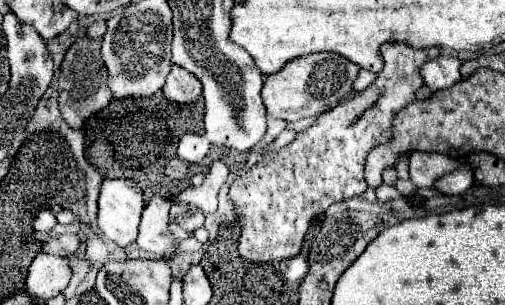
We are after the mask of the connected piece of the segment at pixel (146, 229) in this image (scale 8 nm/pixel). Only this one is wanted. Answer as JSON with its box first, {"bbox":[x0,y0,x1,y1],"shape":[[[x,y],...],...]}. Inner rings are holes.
{"bbox":[136,196,174,256],"shape":[[[154,196],[144,212],[138,226],[138,238],[136,244],[140,250],[154,252],[160,256],[170,256],[174,252],[174,238],[168,232],[168,210],[172,202],[160,196]]]}

